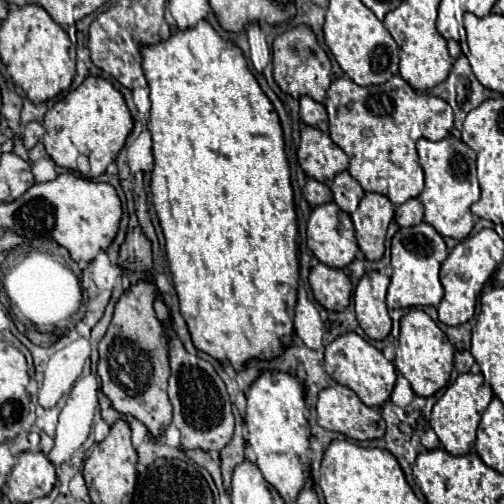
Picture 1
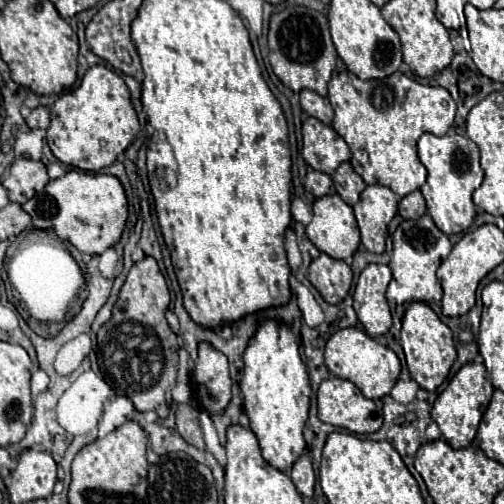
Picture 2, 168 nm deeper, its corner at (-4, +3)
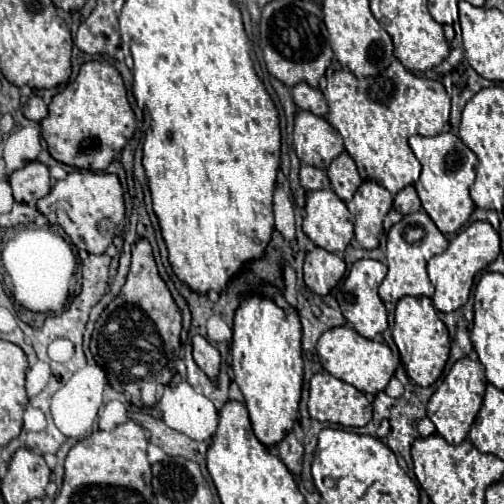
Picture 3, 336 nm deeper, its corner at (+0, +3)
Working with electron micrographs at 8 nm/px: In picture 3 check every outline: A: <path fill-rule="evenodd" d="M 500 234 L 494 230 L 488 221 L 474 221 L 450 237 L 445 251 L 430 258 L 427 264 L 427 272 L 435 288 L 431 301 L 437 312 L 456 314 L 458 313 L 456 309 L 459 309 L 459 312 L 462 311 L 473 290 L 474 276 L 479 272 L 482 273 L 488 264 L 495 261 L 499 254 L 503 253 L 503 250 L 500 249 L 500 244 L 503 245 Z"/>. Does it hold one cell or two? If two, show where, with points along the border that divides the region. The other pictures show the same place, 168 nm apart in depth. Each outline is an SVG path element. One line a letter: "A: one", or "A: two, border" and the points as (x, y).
A: one

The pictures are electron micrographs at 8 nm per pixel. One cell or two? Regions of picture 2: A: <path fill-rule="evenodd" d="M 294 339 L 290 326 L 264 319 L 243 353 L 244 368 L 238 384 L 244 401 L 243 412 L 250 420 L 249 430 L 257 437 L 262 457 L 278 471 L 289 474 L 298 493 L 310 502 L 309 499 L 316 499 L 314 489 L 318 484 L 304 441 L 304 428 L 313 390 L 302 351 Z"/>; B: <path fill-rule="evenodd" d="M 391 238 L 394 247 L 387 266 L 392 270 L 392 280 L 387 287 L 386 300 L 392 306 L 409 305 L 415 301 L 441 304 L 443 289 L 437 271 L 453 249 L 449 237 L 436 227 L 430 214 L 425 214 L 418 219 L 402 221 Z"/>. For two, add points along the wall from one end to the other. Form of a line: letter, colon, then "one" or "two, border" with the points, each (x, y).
A: two, border (307, 453), (302, 453), (293, 462), (289, 473)
B: one

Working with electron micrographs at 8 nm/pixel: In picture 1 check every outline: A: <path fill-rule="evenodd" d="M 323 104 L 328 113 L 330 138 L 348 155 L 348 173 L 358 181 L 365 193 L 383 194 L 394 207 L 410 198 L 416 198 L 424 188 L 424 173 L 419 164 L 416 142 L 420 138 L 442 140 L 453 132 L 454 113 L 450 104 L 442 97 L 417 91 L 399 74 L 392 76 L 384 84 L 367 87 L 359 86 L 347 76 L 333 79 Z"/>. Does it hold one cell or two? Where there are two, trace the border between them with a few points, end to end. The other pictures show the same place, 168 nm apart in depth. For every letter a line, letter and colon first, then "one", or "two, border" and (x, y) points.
A: one

